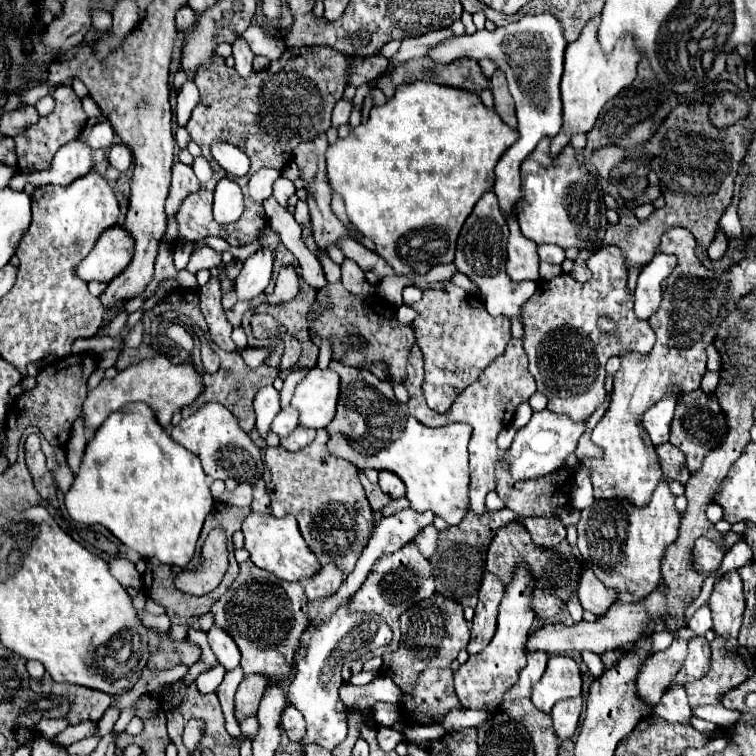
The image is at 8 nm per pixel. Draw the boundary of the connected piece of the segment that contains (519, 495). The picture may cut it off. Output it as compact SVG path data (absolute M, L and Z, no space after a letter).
M502 453L500 459L496 461L496 493L504 501L506 509L516 511L518 515L524 515L524 517L552 517L552 515L556 515L564 527L570 527L570 525L576 525L580 519L580 509L576 509L570 503L572 475L574 475L572 469L560 467L552 475L518 481L508 471L508 455Z

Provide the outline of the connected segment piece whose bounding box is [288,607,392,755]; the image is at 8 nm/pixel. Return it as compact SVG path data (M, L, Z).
M340 607L328 623L320 625L318 629L310 627L302 643L306 643L306 657L300 659L296 665L294 679L288 687L288 699L290 703L304 715L308 723L308 731L304 739L300 741L300 751L304 755L304 747L310 743L316 743L328 751L332 751L338 743L346 737L346 715L348 709L338 697L338 689L344 683L342 681L342 663L354 661L358 657L364 657L366 653L388 645L392 641L392 629L388 623L375 613L348 613L346 607Z

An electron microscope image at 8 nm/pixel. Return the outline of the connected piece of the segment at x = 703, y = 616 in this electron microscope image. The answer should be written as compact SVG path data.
M702 605L696 609L696 613L688 619L688 627L696 633L696 635L704 635L708 629L712 629L712 615L708 605Z

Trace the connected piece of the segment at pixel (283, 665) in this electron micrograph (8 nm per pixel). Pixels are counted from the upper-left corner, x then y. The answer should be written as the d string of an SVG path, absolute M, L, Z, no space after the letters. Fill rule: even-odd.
M252 561L240 563L240 575L228 591L212 605L214 623L228 631L242 653L246 675L260 673L268 679L286 679L290 659L306 627L306 595L300 583L288 583L276 575L258 569Z

